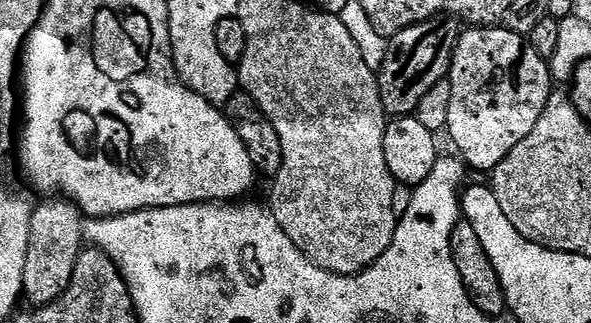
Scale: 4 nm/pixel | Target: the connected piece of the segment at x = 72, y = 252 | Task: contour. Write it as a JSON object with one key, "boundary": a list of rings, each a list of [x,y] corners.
{"boundary":[[[46,199],[46,201],[41,205],[41,203],[35,204],[34,214],[32,215],[32,223],[30,224],[30,234],[28,235],[28,259],[24,259],[24,283],[22,284],[22,292],[24,294],[25,300],[31,306],[37,307],[39,305],[51,305],[56,299],[60,299],[60,295],[64,295],[64,291],[68,291],[68,283],[72,283],[72,271],[76,271],[76,259],[79,253],[82,252],[84,248],[84,238],[82,236],[82,226],[84,224],[84,214],[78,210],[71,201],[65,199]]]}

